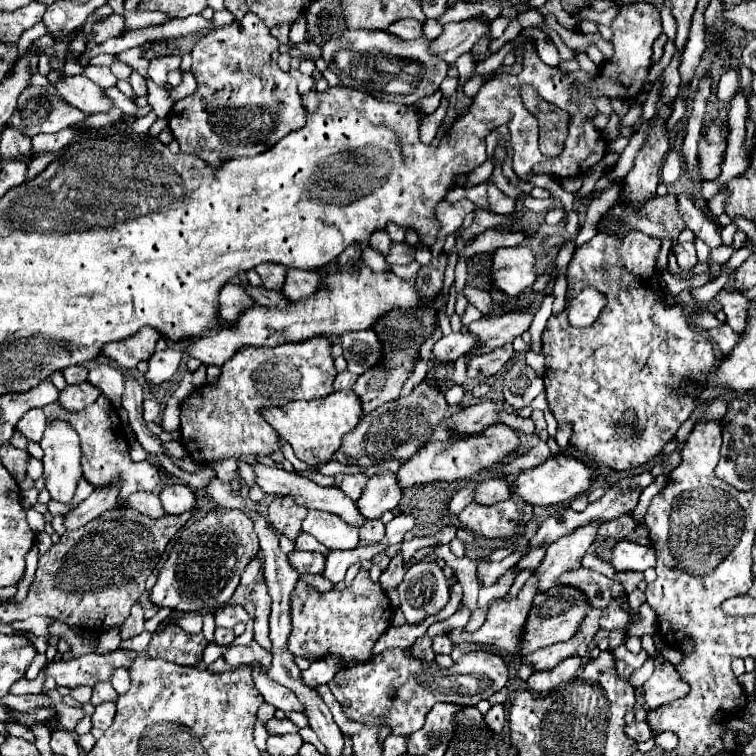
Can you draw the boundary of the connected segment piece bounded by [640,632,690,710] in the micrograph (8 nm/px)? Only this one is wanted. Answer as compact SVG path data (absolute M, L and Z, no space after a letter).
M654 634L654 646L658 648L658 658L656 658L656 668L654 674L644 682L640 692L644 694L646 706L648 708L658 708L662 704L668 704L672 700L678 700L690 692L690 686L678 678L678 670L662 656L662 650L666 648L666 642L662 634Z

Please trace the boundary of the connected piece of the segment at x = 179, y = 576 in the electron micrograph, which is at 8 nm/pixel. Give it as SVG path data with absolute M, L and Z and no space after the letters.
M218 508L206 512L200 520L188 522L158 572L158 582L150 592L152 604L178 612L214 610L226 604L240 584L242 570L258 554L258 534L254 534L252 524L240 510Z

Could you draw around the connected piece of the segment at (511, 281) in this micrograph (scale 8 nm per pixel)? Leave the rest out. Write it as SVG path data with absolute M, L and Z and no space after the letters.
M528 246L498 248L490 264L490 282L506 292L508 296L518 296L536 282L538 258Z

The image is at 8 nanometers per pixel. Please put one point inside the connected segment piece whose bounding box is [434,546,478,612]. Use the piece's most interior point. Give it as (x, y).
(465, 568)

